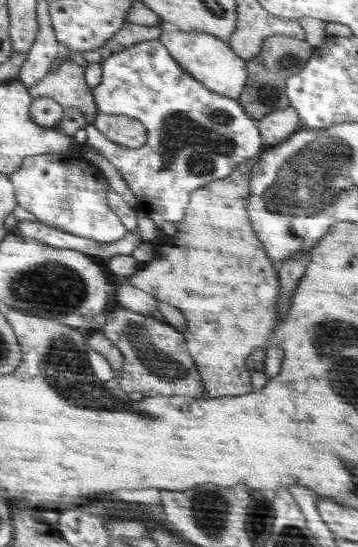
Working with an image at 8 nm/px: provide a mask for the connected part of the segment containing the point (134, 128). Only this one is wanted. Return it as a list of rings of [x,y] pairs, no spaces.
[[[97,112],[92,124],[108,140],[124,147],[138,149],[148,139],[145,125],[142,125],[141,121],[127,115]]]

